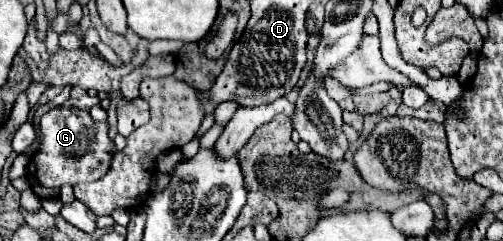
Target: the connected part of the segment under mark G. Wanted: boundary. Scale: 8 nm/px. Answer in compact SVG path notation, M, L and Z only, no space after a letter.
M53 108L41 118L41 146L31 156L27 166L27 180L31 184L31 190L39 198L57 198L59 188L63 184L79 184L79 182L95 182L109 170L111 156L117 152L113 140L107 136L109 124L107 122L95 122L87 110L83 110L83 122L79 116L79 110L67 110L67 108Z

